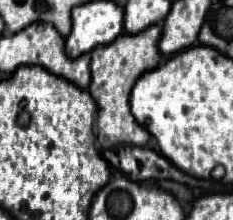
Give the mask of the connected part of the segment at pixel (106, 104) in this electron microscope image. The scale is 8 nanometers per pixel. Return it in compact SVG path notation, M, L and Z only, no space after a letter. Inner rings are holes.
M154 24L138 34L122 34L120 38L116 38L116 42L92 50L92 82L88 86L88 92L98 104L98 142L102 144L102 148L112 148L118 144L144 146L150 140L150 134L130 114L130 90L138 76L154 70L160 64L162 56L156 50L158 40L160 24Z

